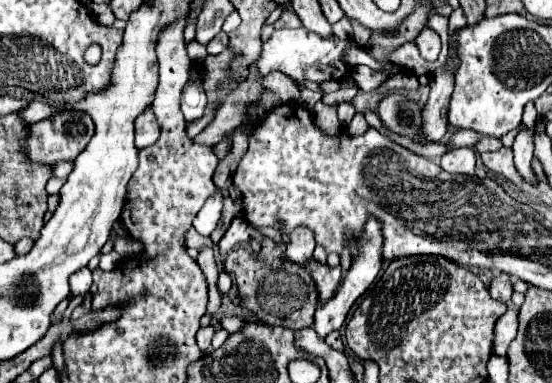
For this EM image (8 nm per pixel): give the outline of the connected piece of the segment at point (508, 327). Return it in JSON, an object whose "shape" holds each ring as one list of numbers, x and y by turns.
{"shape":[[508,310,496,324,496,330,494,330,494,354,500,354,500,356,506,356,506,350,512,342,512,338,516,336,516,330,518,330,518,312,516,310]]}

